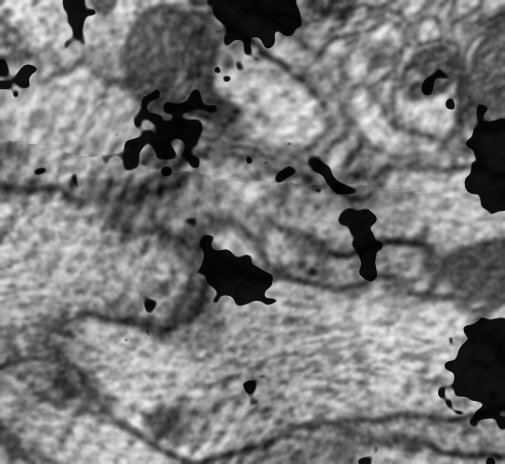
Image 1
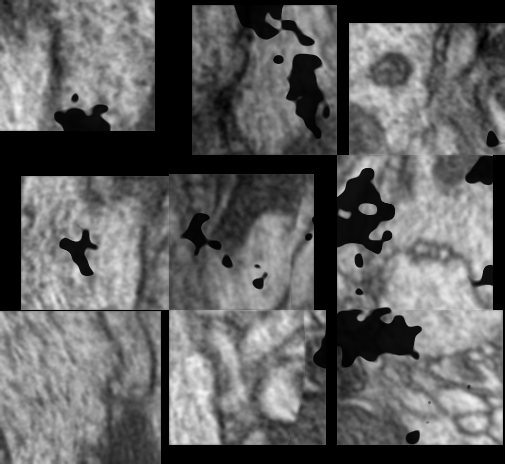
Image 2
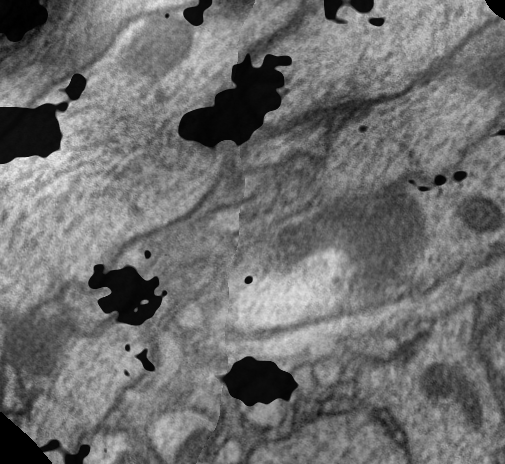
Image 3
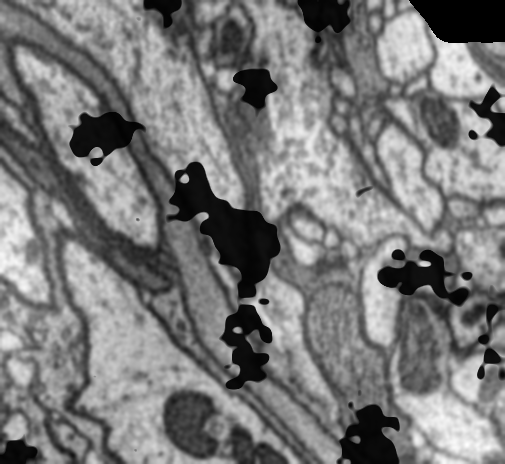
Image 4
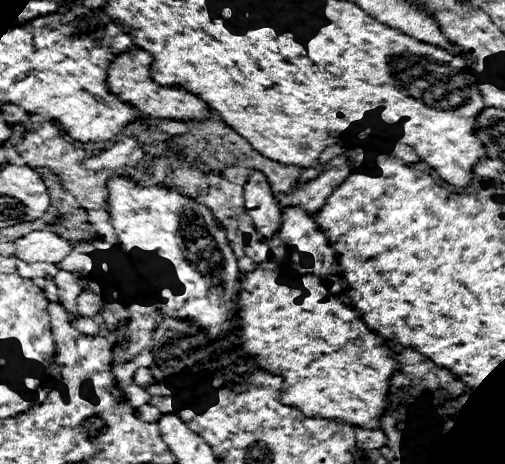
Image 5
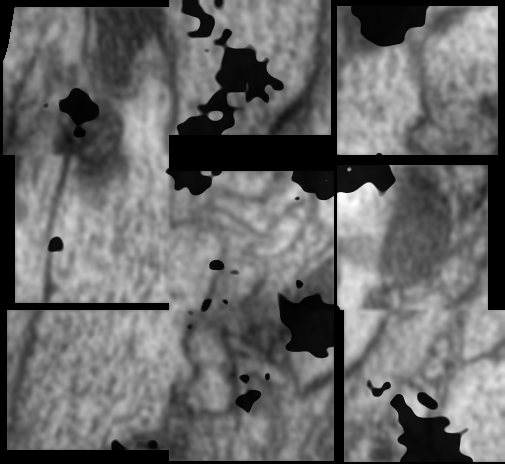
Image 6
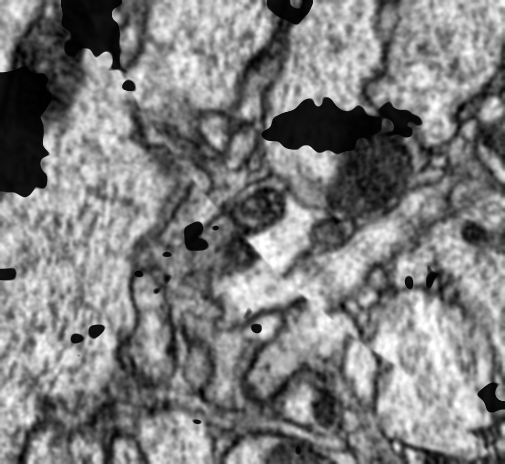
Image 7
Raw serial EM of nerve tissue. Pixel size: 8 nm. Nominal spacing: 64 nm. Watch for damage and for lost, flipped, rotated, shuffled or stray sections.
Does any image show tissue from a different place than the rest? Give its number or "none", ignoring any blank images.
4

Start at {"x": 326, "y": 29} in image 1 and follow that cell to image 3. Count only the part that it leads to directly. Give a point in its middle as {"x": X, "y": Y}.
{"x": 328, "y": 373}

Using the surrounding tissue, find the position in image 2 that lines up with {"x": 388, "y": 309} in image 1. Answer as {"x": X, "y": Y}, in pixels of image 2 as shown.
{"x": 87, "y": 358}

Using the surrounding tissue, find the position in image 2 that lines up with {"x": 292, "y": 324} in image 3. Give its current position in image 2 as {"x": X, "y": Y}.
{"x": 278, "y": 301}

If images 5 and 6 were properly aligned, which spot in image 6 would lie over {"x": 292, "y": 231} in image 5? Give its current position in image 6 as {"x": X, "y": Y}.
{"x": 280, "y": 210}

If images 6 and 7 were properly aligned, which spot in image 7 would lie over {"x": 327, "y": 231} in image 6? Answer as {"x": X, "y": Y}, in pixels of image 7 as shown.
{"x": 269, "y": 160}

